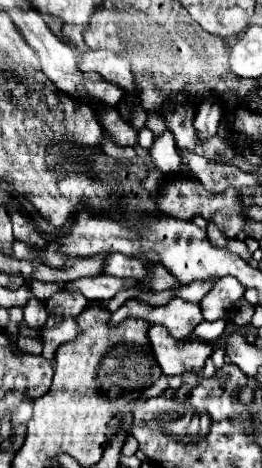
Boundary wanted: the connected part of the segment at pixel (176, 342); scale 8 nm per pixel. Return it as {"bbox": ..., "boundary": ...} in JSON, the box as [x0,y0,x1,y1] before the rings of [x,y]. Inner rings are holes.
{"bbox":[148,325,212,375],"boundary":[[[150,325],[148,339],[150,339],[152,353],[154,353],[154,357],[156,357],[164,375],[182,375],[188,369],[202,369],[204,361],[212,355],[212,343],[206,343],[206,341],[200,341],[200,339],[174,339],[160,325]]]}

